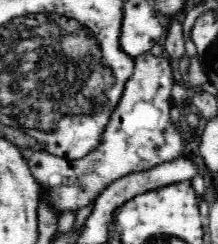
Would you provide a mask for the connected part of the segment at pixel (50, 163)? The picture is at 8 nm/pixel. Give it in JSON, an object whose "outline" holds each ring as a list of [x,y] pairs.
{"outline":[[[146,51],[133,60],[133,72],[94,151],[82,159],[68,160],[40,149],[27,161],[32,176],[42,188],[42,196],[50,196],[52,208],[60,215],[65,211],[76,214],[80,209],[94,204],[103,190],[127,174],[148,171],[160,163],[188,155],[180,128],[172,127],[170,120],[170,91],[177,81],[175,66],[165,53],[154,56]]]}

